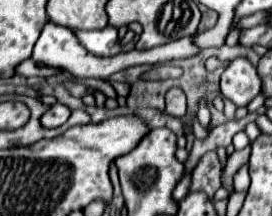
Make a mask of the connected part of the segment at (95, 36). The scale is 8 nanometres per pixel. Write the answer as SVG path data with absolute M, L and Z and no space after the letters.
M105 27L99 31L81 31L81 29L73 29L73 33L77 35L79 43L93 55L101 55L101 57L109 57L109 55L117 55L119 51L129 51L133 49L133 43L121 47L119 45L119 37L117 37L117 29L115 27Z

